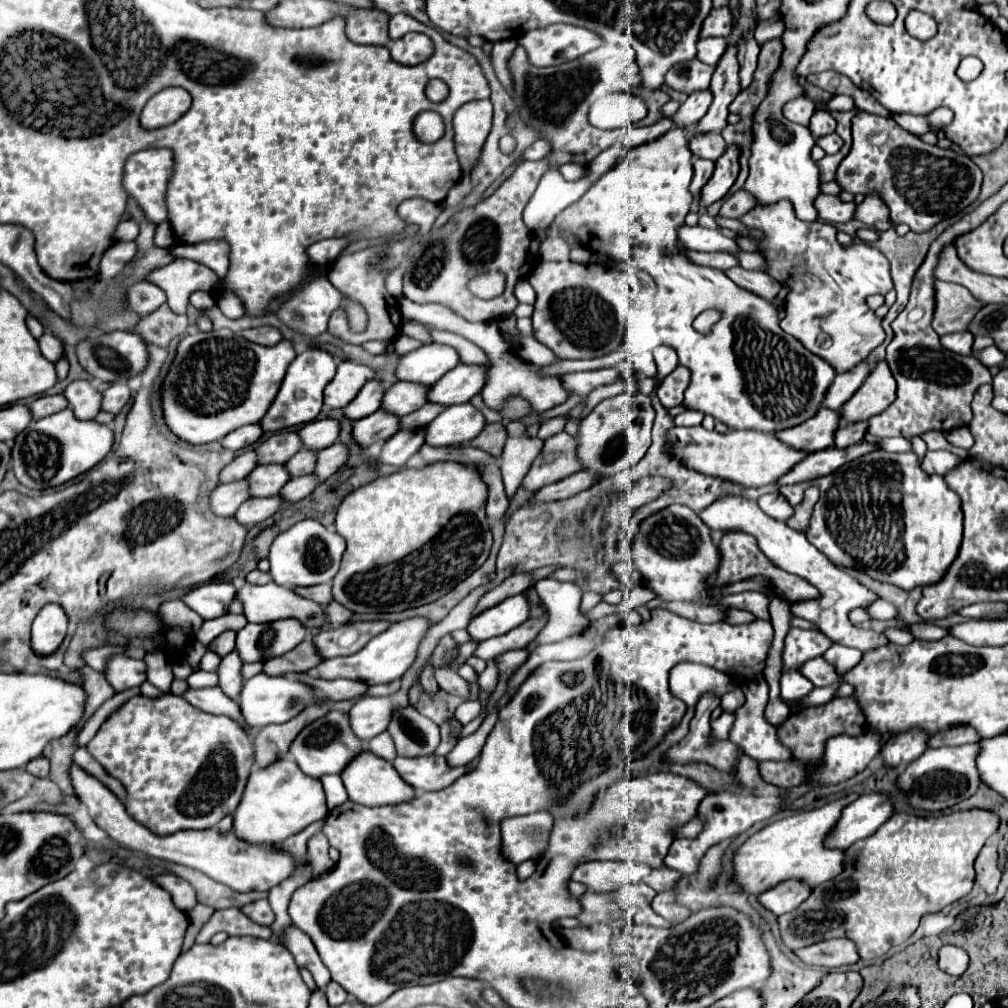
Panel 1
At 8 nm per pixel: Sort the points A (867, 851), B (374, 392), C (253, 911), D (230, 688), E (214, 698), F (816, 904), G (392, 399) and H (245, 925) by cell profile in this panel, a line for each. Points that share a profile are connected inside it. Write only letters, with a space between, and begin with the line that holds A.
A F
B
C
D
E
G
H

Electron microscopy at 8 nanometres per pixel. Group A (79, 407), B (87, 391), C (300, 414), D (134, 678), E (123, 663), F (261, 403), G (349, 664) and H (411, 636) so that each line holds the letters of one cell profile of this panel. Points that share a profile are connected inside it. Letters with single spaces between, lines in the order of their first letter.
A B
C
D E
F
G H

